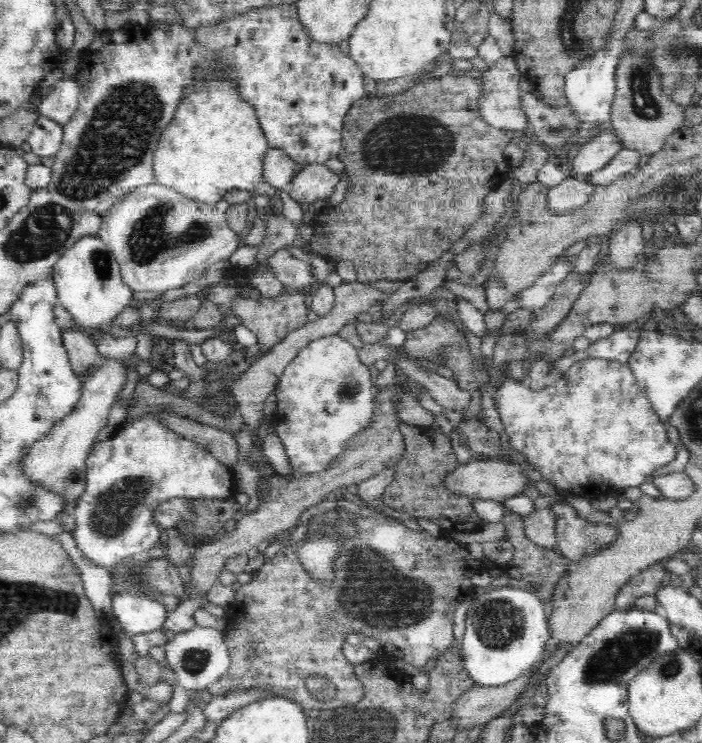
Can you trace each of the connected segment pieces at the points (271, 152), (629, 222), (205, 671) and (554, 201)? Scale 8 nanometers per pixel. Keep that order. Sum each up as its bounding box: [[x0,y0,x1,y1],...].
[[263,148,294,189],[606,217,644,268],[164,627,230,692],[546,174,596,215]]

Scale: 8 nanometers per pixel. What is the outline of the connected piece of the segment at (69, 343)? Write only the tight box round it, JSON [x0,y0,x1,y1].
[61,331,100,374]

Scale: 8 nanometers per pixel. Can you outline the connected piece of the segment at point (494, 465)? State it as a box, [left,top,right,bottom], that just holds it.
[447,457,528,502]

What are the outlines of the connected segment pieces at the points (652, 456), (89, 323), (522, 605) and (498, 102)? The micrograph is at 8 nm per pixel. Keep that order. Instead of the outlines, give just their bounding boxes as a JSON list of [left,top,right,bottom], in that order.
[[494,358,681,501],[51,235,132,328],[461,585,551,686],[477,55,529,132]]

